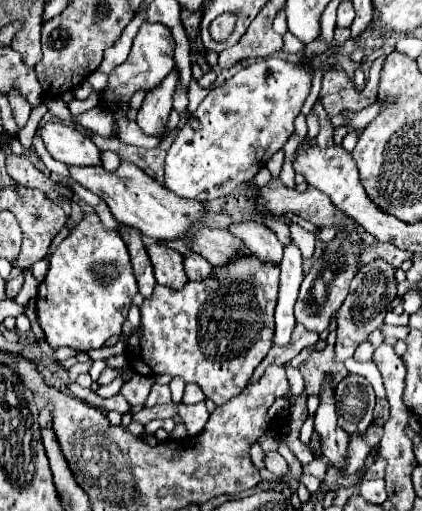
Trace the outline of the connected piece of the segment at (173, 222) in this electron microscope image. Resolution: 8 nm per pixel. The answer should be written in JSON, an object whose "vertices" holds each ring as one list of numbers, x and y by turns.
{"vertices":[[122,160,120,168,116,172,106,172,100,166,92,166,92,168,74,166,74,168,70,168,70,176,78,184,88,188,90,192,104,198,118,222,138,228,144,236,148,236,156,242,178,240,196,220,202,220,206,216,206,208,200,202,192,202,192,200,184,200,184,198,176,198,174,194,168,194,142,168,138,168,136,164,126,162,126,160]]}

